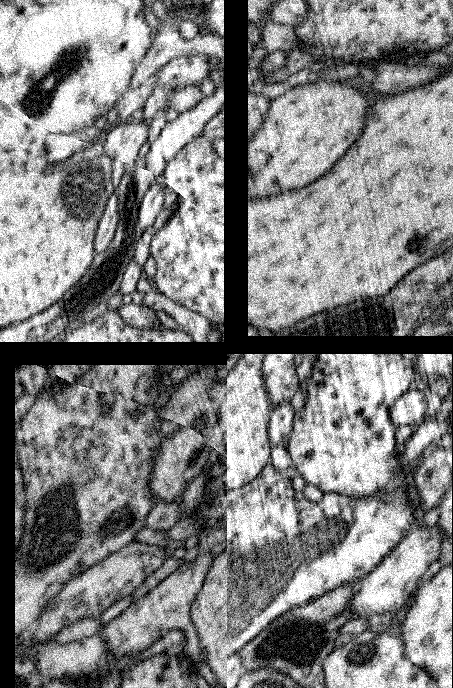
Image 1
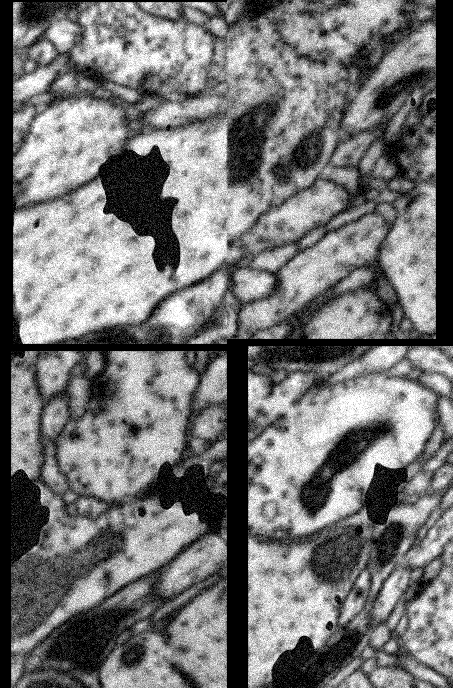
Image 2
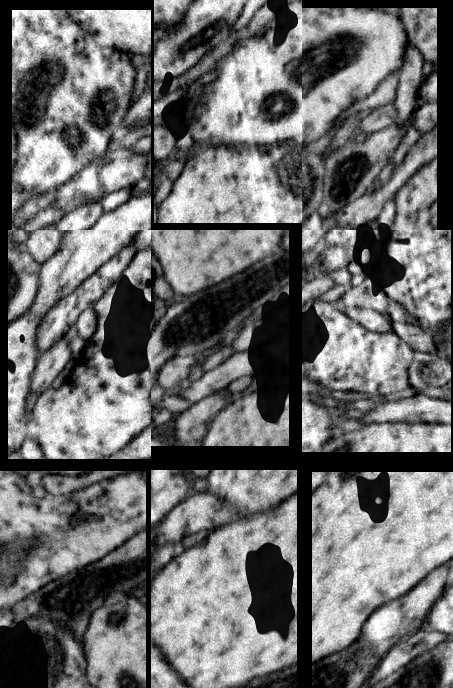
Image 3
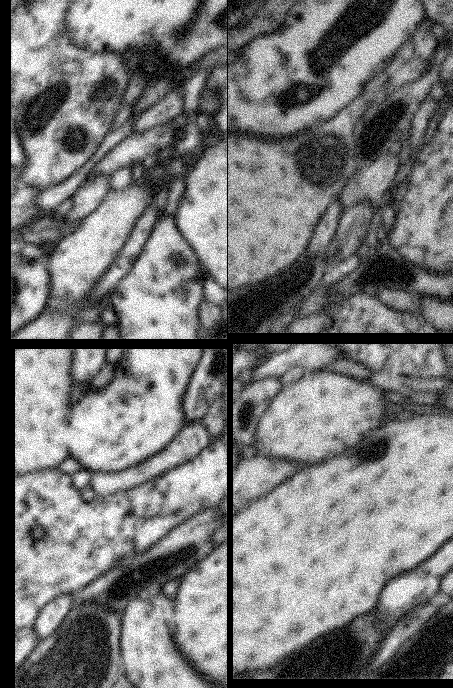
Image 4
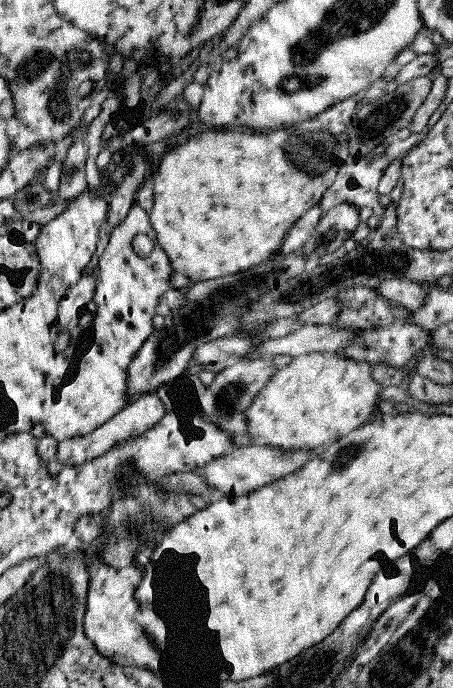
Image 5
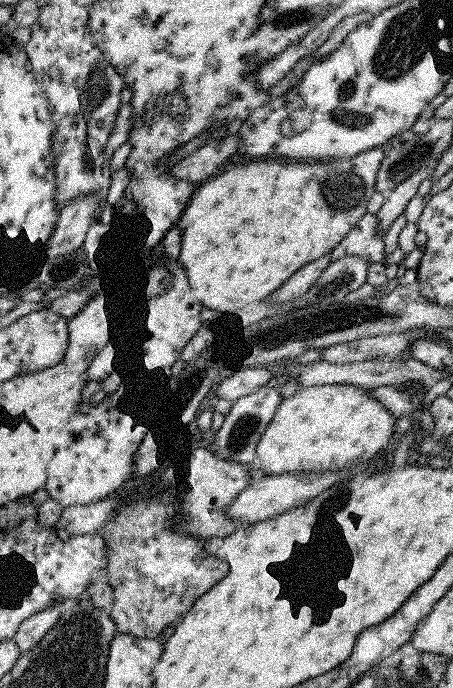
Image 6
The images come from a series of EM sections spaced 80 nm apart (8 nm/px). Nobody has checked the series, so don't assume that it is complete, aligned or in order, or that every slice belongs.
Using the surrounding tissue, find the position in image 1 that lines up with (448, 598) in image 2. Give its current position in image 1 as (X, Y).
(196, 233)

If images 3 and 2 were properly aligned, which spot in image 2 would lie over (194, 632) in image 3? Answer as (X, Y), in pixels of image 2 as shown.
(221, 663)

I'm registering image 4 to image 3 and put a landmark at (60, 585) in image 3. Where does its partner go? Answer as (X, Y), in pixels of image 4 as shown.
(102, 585)

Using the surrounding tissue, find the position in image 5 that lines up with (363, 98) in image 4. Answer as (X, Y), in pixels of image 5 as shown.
(351, 97)

